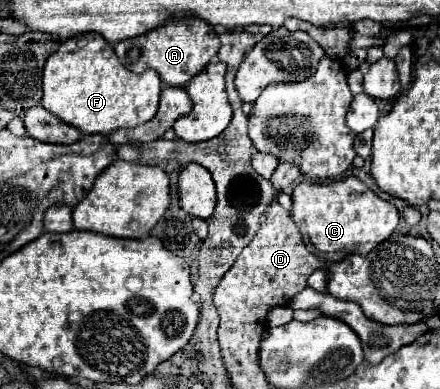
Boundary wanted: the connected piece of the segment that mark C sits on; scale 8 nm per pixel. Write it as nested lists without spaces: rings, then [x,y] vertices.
[[[355,176],[329,184],[297,184],[291,198],[291,216],[303,240],[311,242],[327,262],[339,262],[349,254],[369,254],[379,242],[387,240],[399,224],[399,210]]]

